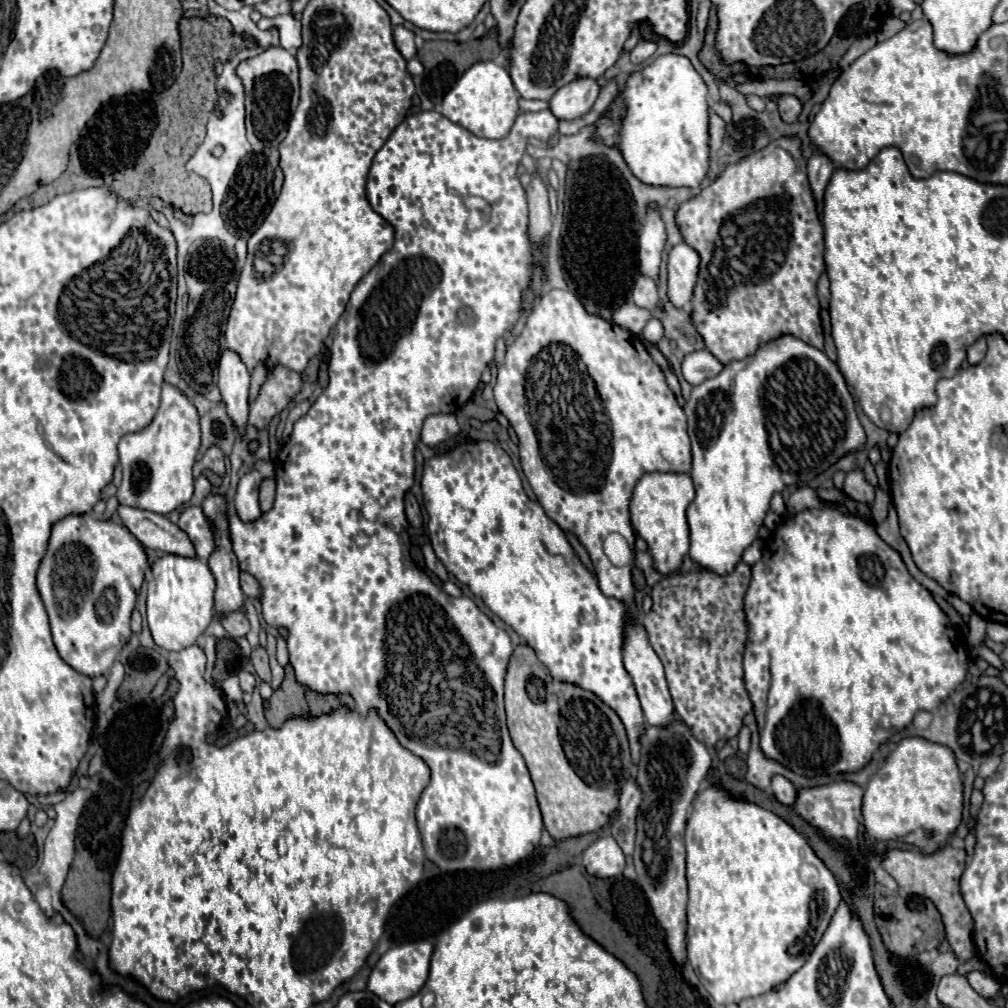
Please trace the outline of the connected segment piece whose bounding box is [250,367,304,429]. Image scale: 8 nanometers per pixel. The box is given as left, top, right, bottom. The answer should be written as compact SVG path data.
M276 367L274 373L260 387L258 397L250 405L250 425L268 427L270 419L280 413L296 393L302 391L302 379L294 371L284 371L284 367Z

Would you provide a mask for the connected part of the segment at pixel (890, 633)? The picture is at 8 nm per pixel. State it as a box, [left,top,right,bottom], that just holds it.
[744,509,968,779]

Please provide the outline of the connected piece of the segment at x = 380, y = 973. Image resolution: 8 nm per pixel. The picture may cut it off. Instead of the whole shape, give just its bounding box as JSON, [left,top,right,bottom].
[368,940,434,1005]

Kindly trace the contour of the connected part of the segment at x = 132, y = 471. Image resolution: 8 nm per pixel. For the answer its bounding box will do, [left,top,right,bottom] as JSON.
[118,383,200,515]

